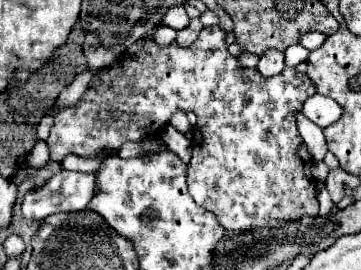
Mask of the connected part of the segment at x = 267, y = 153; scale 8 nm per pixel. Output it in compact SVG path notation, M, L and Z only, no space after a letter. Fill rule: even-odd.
M218 25L216 27L206 27L200 37L196 39L196 43L192 43L190 47L180 47L176 41L172 41L170 45L166 47L160 47L154 43L152 37L146 37L144 39L144 45L142 45L142 51L140 53L134 53L134 55L126 55L122 57L118 63L102 69L96 73L94 81L90 83L90 89L84 93L84 97L80 99L80 103L76 105L70 105L70 107L64 107L60 109L56 115L54 115L54 125L50 129L50 137L48 137L48 149L50 149L50 159L56 161L56 163L62 163L62 159L70 153L74 155L80 155L80 157L102 157L102 155L112 155L116 153L124 141L140 141L140 139L146 139L147 137L155 137L156 132L162 131L164 125L168 125L171 121L172 115L176 111L192 111L196 117L198 117L198 123L196 123L196 137L194 137L194 149L192 149L192 161L188 163L188 189L190 189L190 195L194 197L194 201L198 205L202 205L204 209L212 211L218 219L218 223L226 229L226 231L232 231L232 233L250 233L250 231L256 231L256 229L264 229L264 227L280 227L282 223L288 223L288 221L300 221L302 217L316 217L318 215L318 199L316 199L316 189L314 189L314 177L312 177L312 155L308 153L298 129L296 129L296 113L302 109L302 103L312 97L316 93L316 87L312 85L312 81L308 79L306 73L298 71L298 69L292 69L292 67L286 67L280 75L276 77L264 77L260 75L258 69L244 69L236 57L232 57L228 53L228 47L224 43L226 39L226 33L224 29L220 29Z

